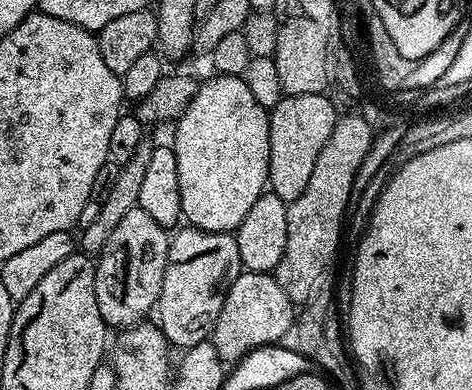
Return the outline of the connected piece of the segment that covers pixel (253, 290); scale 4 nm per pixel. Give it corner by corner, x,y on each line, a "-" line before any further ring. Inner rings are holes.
244,270
228,287
226,302
222,302
222,314
218,314
210,339
214,350
218,350
218,358
222,358
225,365
232,366
255,348
283,341
293,322
294,305
290,298
286,298
286,290
278,286
275,275

